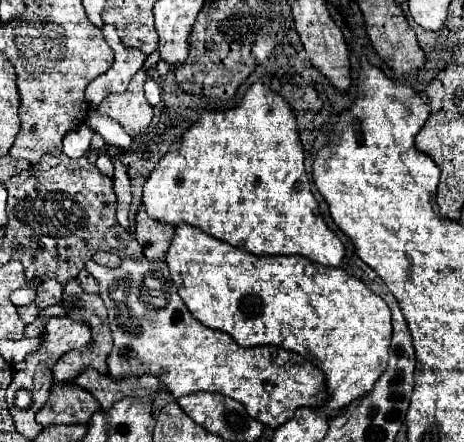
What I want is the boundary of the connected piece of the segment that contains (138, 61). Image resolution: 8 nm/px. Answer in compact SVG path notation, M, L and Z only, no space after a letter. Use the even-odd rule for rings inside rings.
M110 24L102 26L102 34L106 44L110 44L110 48L114 50L114 64L110 66L108 72L104 72L102 76L94 78L88 86L86 86L86 102L96 108L108 94L122 94L126 92L132 76L142 68L142 62L146 60L146 56L138 50L126 50L116 34L116 28Z

